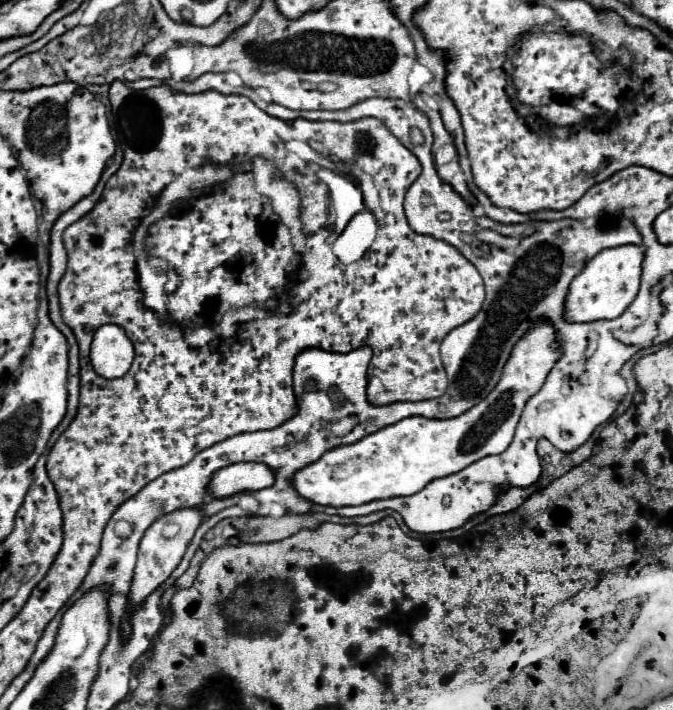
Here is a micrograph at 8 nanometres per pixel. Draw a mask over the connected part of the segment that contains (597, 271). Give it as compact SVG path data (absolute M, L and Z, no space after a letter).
M622 245L614 249L604 249L596 257L592 257L570 283L566 295L564 319L570 323L590 323L590 321L614 319L622 315L638 293L642 259L644 253L640 245Z

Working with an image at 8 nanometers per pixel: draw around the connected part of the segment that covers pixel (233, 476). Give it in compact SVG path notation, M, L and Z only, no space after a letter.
M234 463L214 473L208 491L214 497L230 497L240 491L260 491L274 485L274 469L266 463Z

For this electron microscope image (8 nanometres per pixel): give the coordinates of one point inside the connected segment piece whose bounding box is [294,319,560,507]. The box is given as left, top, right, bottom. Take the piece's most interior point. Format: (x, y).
(399, 460)

